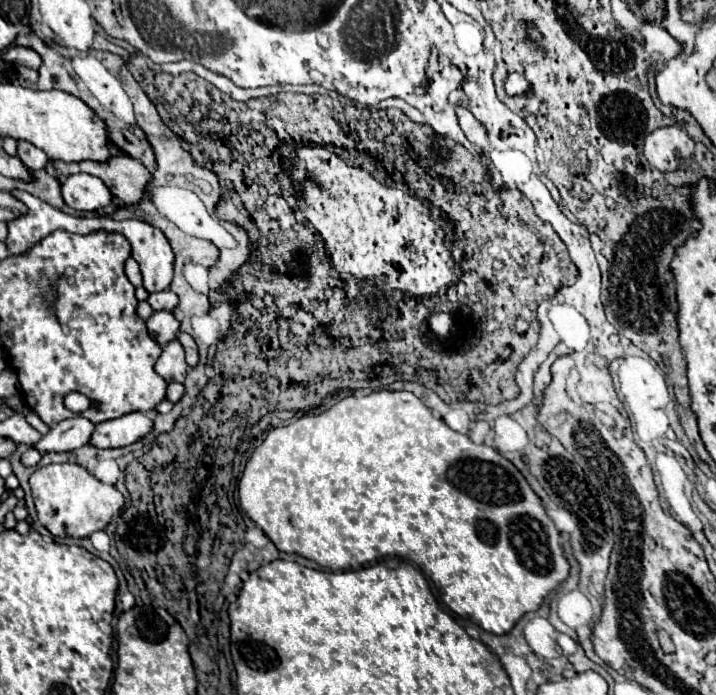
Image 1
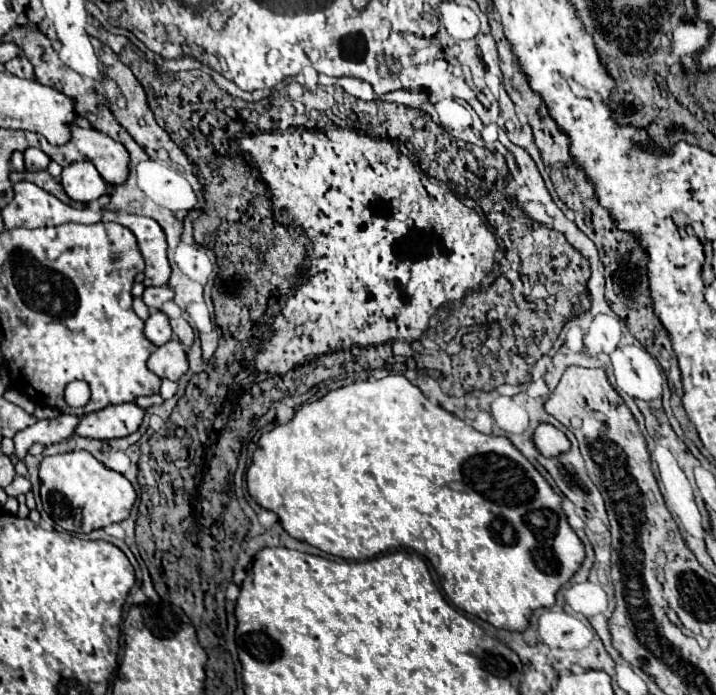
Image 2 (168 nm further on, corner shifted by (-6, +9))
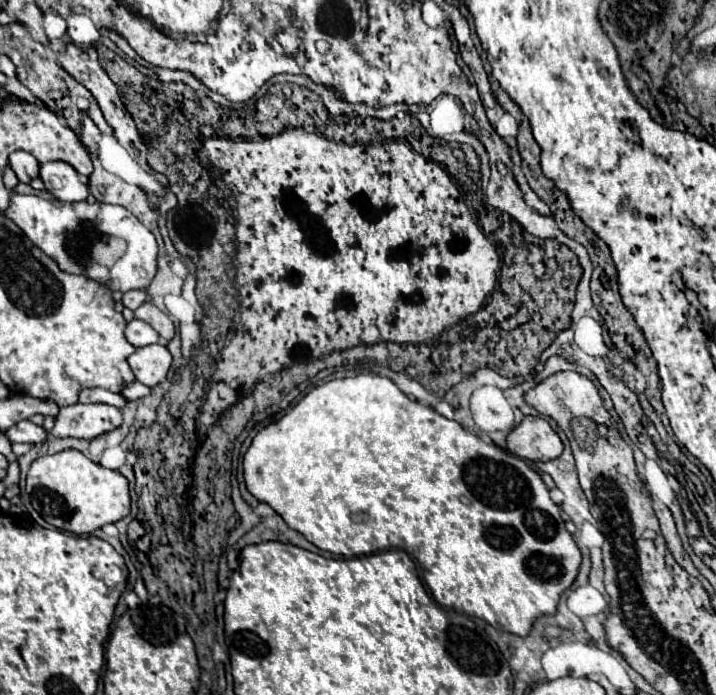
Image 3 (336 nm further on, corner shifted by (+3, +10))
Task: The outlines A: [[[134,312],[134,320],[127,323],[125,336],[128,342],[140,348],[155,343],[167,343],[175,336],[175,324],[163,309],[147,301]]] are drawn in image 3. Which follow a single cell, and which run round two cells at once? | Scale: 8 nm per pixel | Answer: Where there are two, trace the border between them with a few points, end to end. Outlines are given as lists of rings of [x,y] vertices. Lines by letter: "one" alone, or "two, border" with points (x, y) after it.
A: two, border (134, 317), (143, 319), (159, 335), (160, 341)

